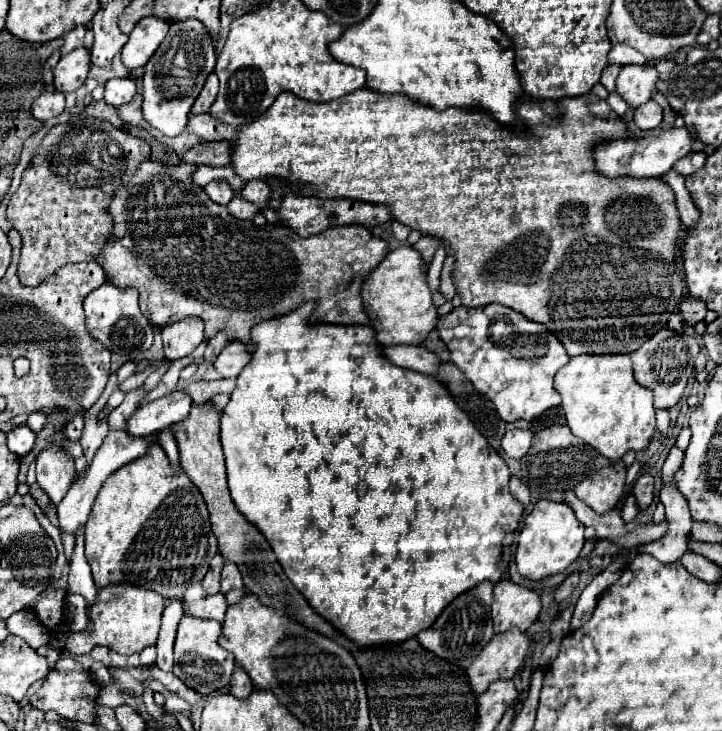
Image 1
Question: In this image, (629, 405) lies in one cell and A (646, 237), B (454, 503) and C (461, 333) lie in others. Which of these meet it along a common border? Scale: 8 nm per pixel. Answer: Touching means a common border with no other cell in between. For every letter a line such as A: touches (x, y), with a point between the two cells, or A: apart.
A: touches (600, 354)
B: apart
C: touches (553, 381)

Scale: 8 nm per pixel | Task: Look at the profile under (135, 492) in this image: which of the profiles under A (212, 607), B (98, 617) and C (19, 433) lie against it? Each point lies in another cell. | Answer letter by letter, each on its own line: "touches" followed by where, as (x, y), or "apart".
A: touches (188, 586)
B: touches (135, 585)
C: apart

